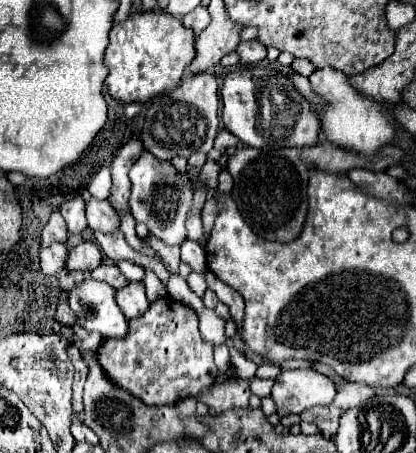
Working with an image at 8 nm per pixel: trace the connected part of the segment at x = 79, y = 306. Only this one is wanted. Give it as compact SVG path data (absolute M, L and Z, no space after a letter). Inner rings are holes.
M85 281L71 289L69 305L77 315L77 323L87 331L97 331L103 339L125 337L129 323L115 303L115 293L99 281Z

